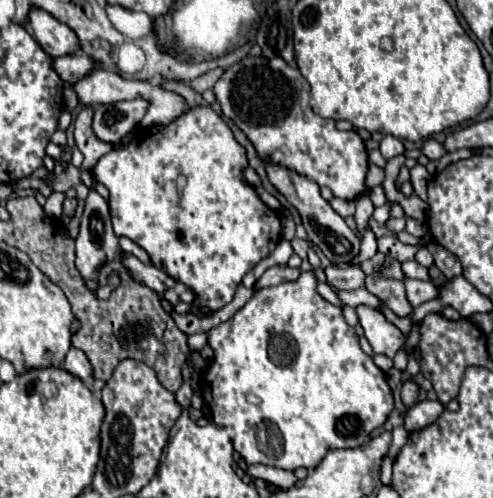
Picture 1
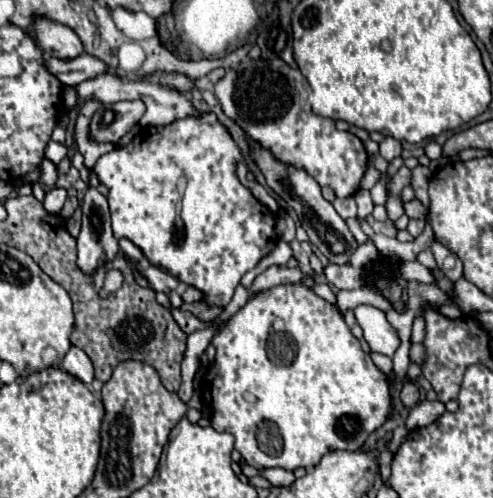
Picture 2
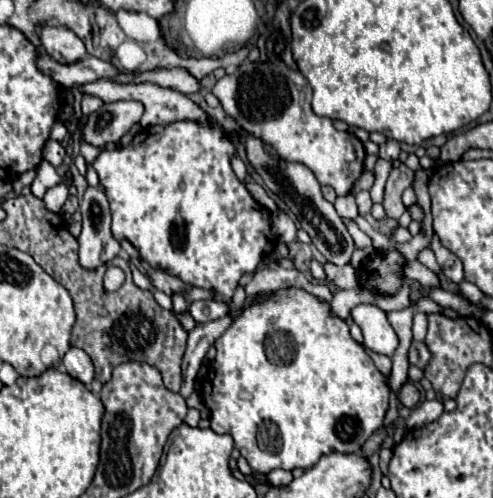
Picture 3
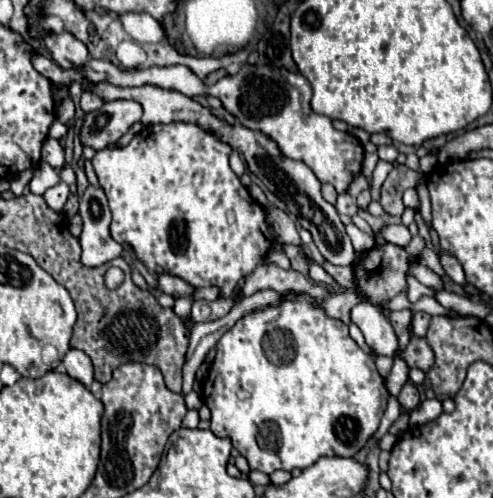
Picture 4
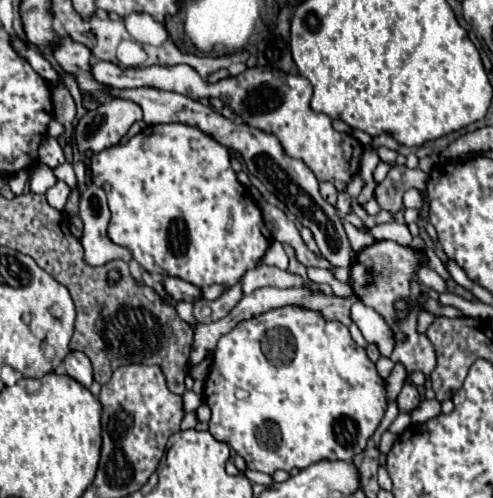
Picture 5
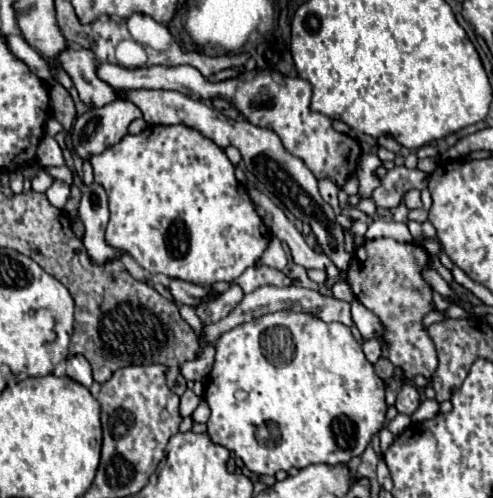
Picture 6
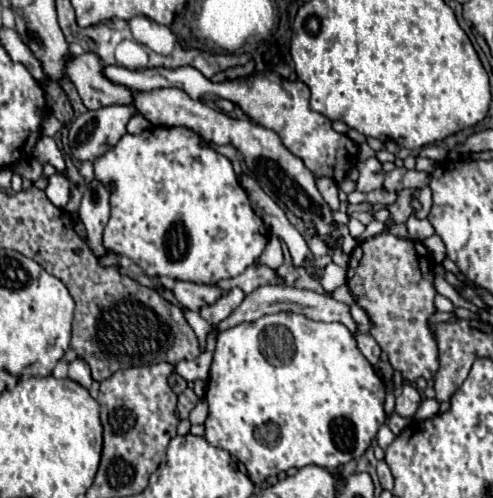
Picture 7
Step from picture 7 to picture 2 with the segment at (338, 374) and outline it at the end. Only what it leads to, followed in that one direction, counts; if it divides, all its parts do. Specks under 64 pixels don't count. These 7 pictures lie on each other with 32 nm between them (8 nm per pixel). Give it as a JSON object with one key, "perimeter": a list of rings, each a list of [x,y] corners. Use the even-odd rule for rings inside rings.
{"perimeter":[[[304,276],[300,284],[284,284],[284,286],[276,286],[272,290],[264,290],[254,294],[246,306],[242,310],[238,310],[222,328],[220,332],[212,338],[212,346],[216,348],[216,358],[214,364],[210,366],[208,374],[206,374],[206,388],[202,392],[202,400],[210,410],[210,422],[216,430],[224,430],[230,432],[234,436],[234,448],[242,454],[242,458],[246,460],[248,466],[254,468],[284,468],[284,470],[294,470],[294,468],[314,468],[320,458],[324,454],[328,454],[332,448],[334,450],[360,450],[362,444],[366,442],[366,438],[370,436],[370,432],[374,432],[378,426],[382,426],[388,418],[388,414],[392,412],[392,396],[390,396],[390,388],[388,388],[388,378],[386,374],[382,374],[372,358],[360,348],[358,338],[354,338],[350,326],[344,322],[340,310],[322,300],[320,296],[316,296],[312,292],[314,286],[314,278],[312,276]],[[248,394],[256,398],[256,402],[248,400]]]}

